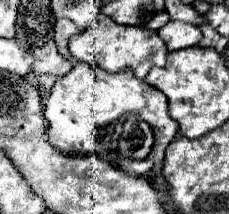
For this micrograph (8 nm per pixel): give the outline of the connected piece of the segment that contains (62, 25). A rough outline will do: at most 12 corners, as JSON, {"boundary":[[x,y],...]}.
{"boundary":[[56,20],[54,40],[58,52],[72,60],[68,52],[68,38],[78,34],[74,22]]}

